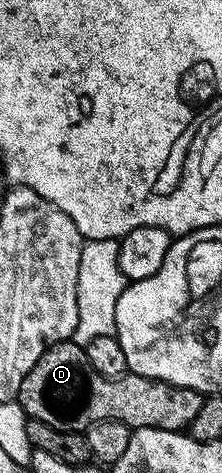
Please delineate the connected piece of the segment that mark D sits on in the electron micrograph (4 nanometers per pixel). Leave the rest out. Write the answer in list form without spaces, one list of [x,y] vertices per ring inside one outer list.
[[[72,339],[61,340],[58,344],[49,345],[49,349],[31,366],[31,370],[23,378],[21,389],[17,391],[17,400],[28,419],[47,422],[47,426],[55,426],[55,430],[85,433],[95,422],[114,420],[123,422],[128,428],[154,428],[155,430],[171,430],[185,432],[195,420],[195,414],[203,406],[206,397],[187,386],[175,386],[162,380],[152,380],[146,376],[126,374],[123,376],[104,376],[91,366],[84,347],[73,343]]]

